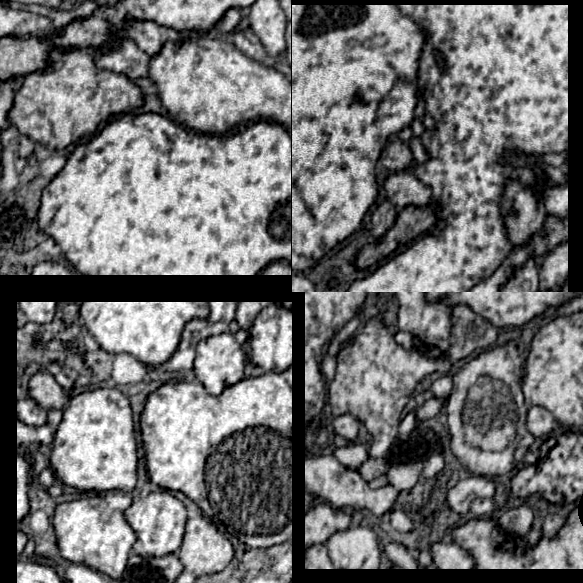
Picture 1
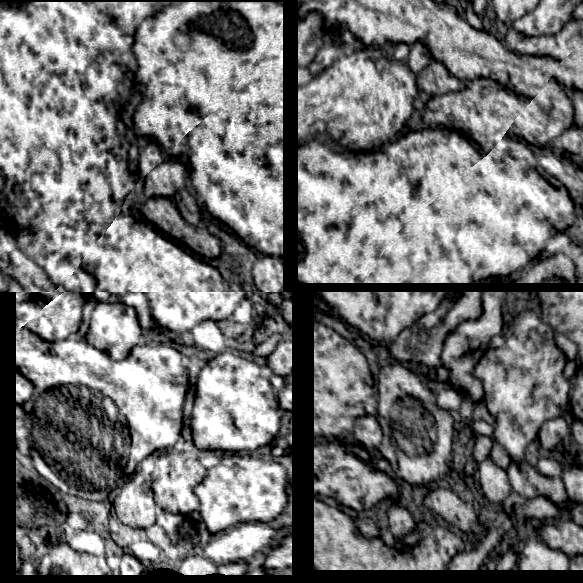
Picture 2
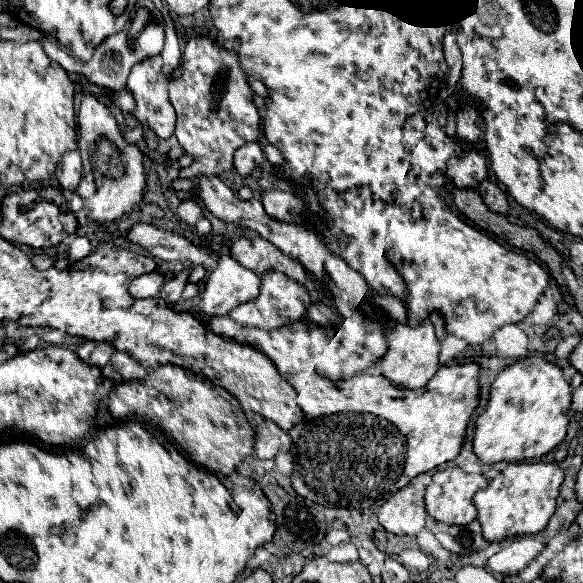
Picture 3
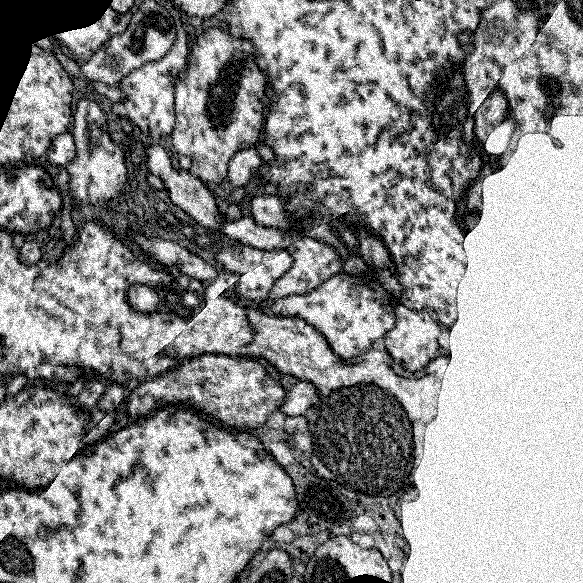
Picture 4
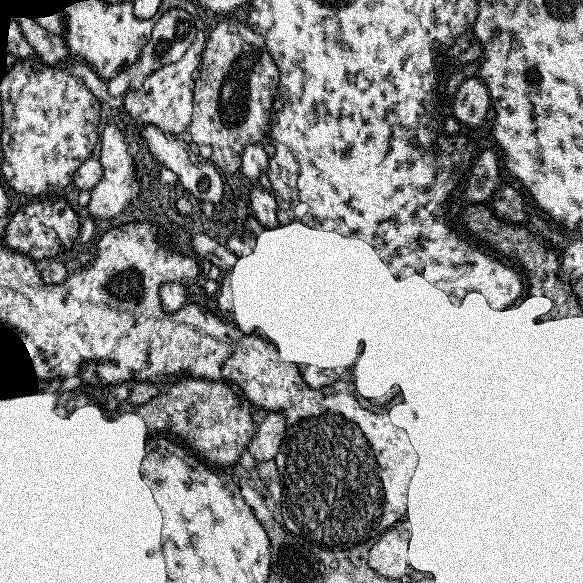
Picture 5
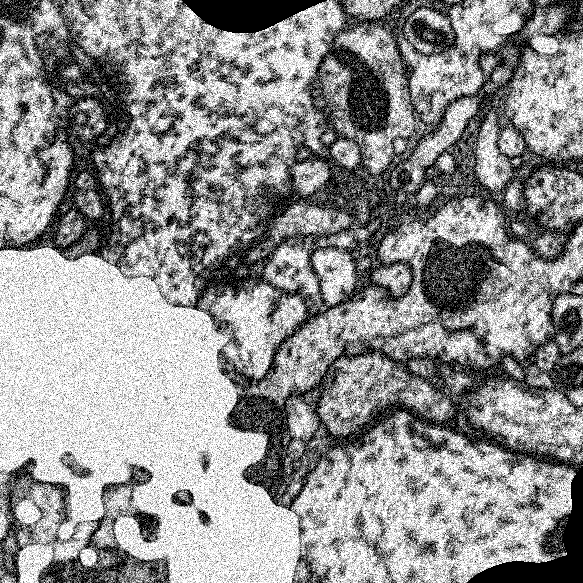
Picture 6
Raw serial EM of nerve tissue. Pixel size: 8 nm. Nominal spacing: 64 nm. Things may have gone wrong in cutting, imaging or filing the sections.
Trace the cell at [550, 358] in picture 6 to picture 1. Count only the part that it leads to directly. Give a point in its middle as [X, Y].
[267, 21]

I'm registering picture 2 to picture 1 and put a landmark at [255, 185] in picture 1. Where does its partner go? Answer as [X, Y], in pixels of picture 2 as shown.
[315, 205]

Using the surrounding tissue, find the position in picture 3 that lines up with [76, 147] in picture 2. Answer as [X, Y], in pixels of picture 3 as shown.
[386, 142]

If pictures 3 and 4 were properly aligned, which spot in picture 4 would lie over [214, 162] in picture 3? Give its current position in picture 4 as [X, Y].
[205, 171]

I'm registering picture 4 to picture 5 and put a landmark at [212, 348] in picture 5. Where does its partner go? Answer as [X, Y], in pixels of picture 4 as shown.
[230, 328]

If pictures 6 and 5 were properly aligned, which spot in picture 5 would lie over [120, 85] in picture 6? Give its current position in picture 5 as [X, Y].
[440, 63]

